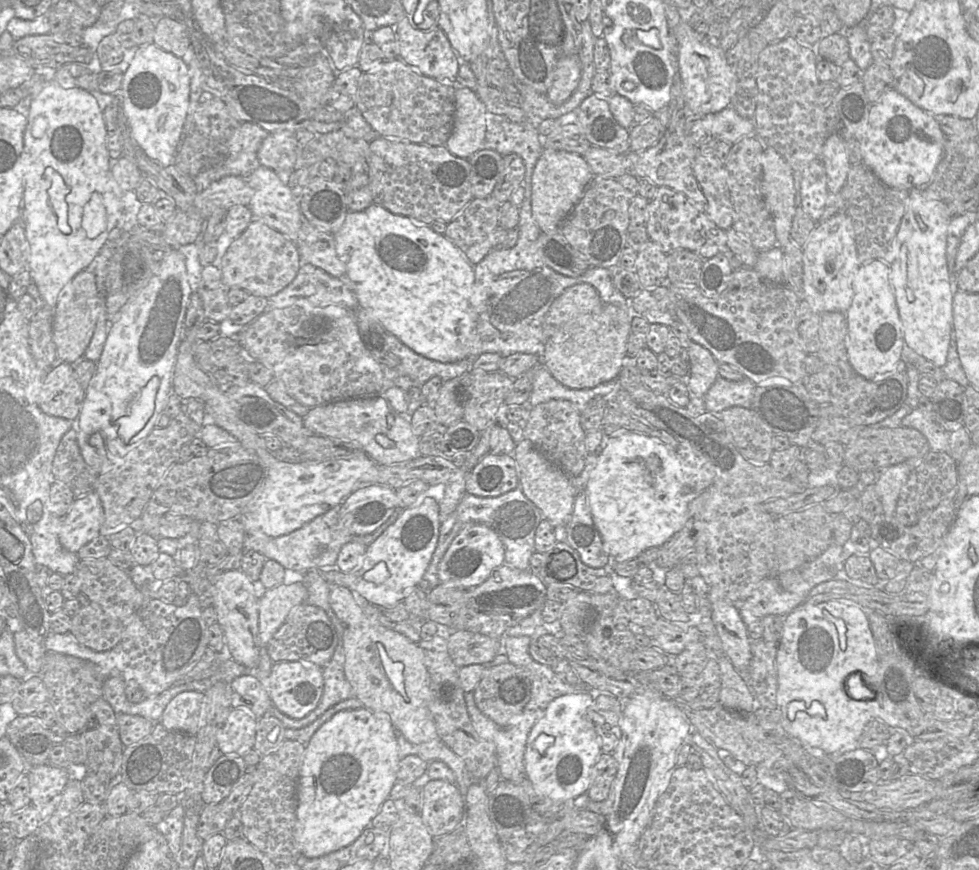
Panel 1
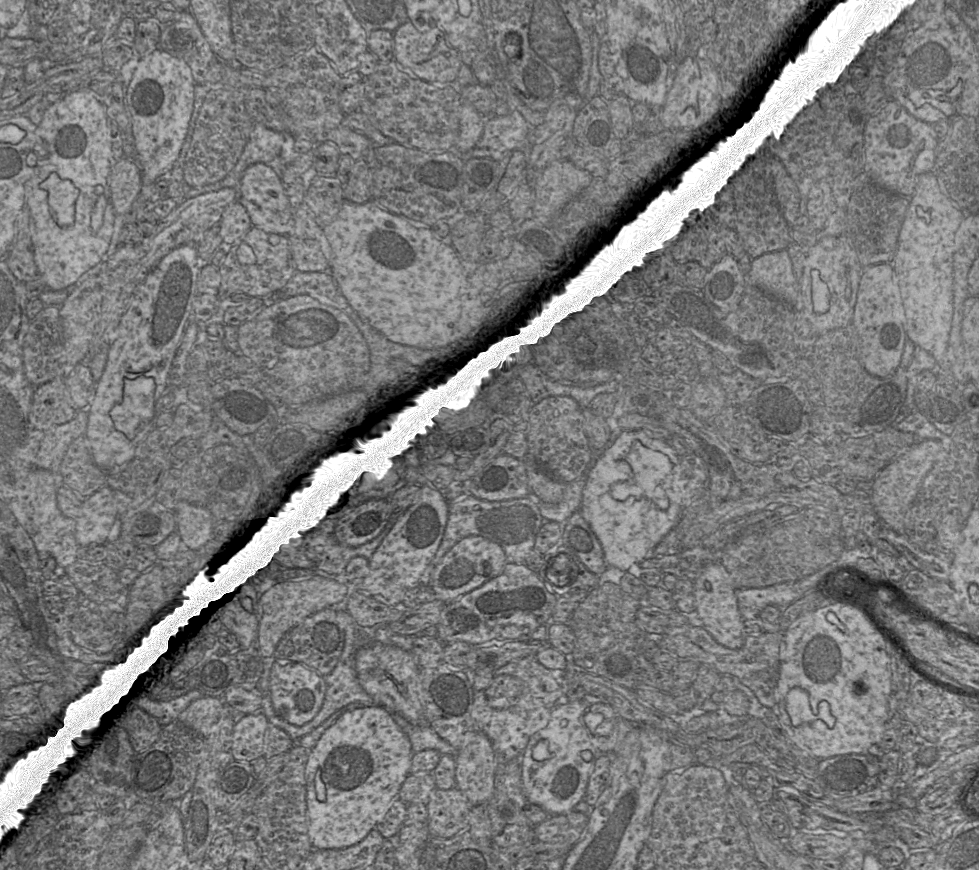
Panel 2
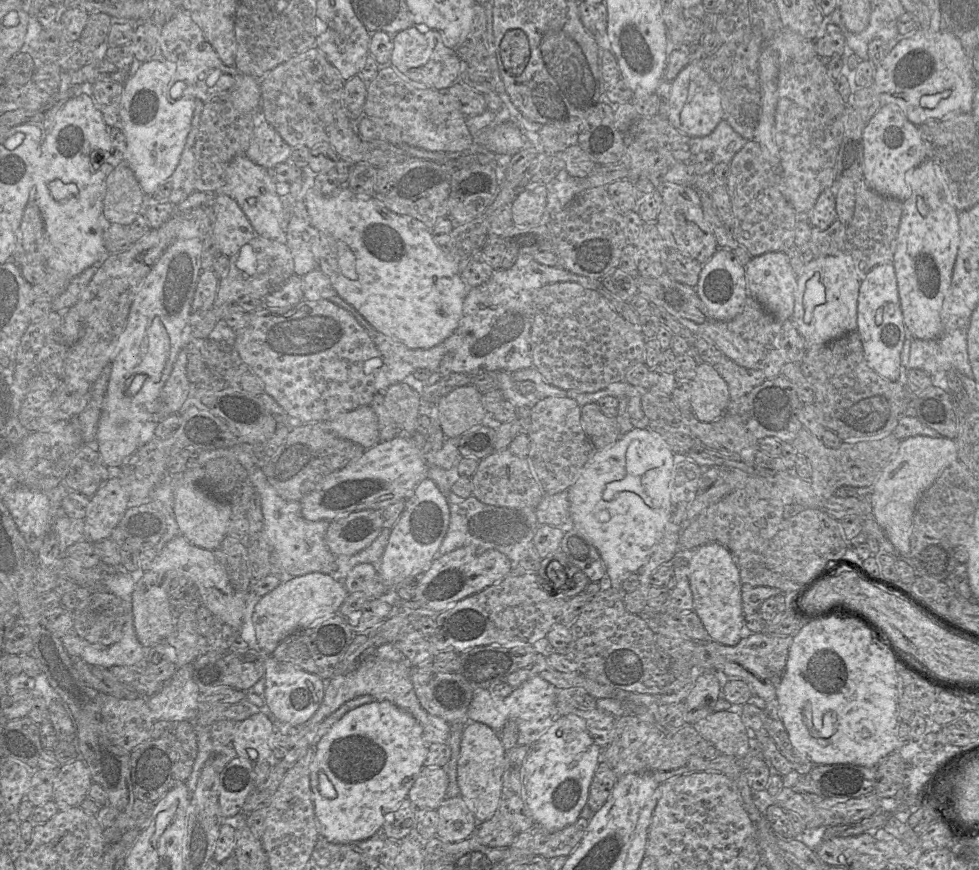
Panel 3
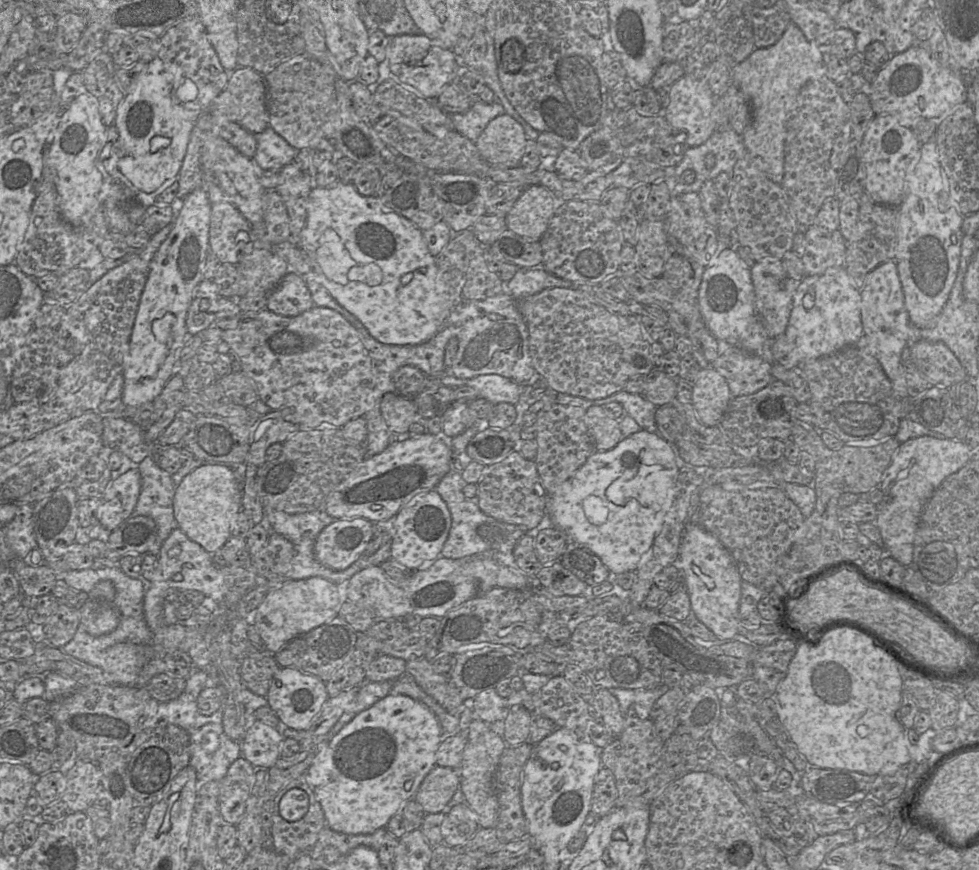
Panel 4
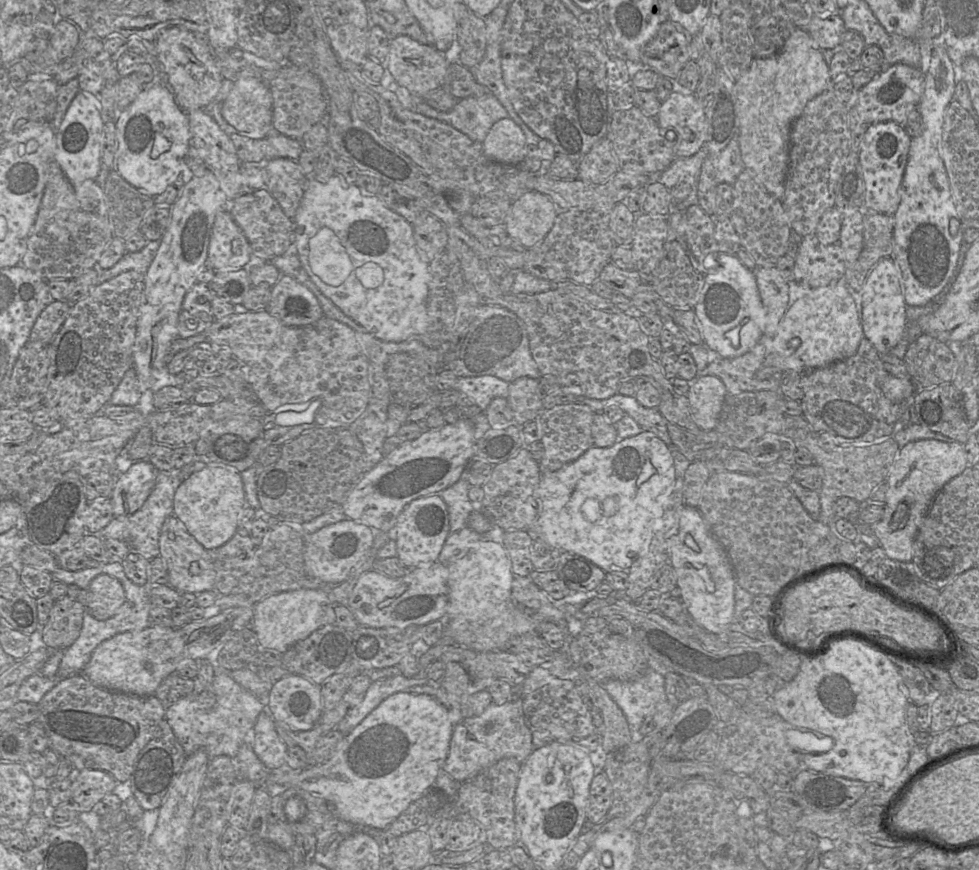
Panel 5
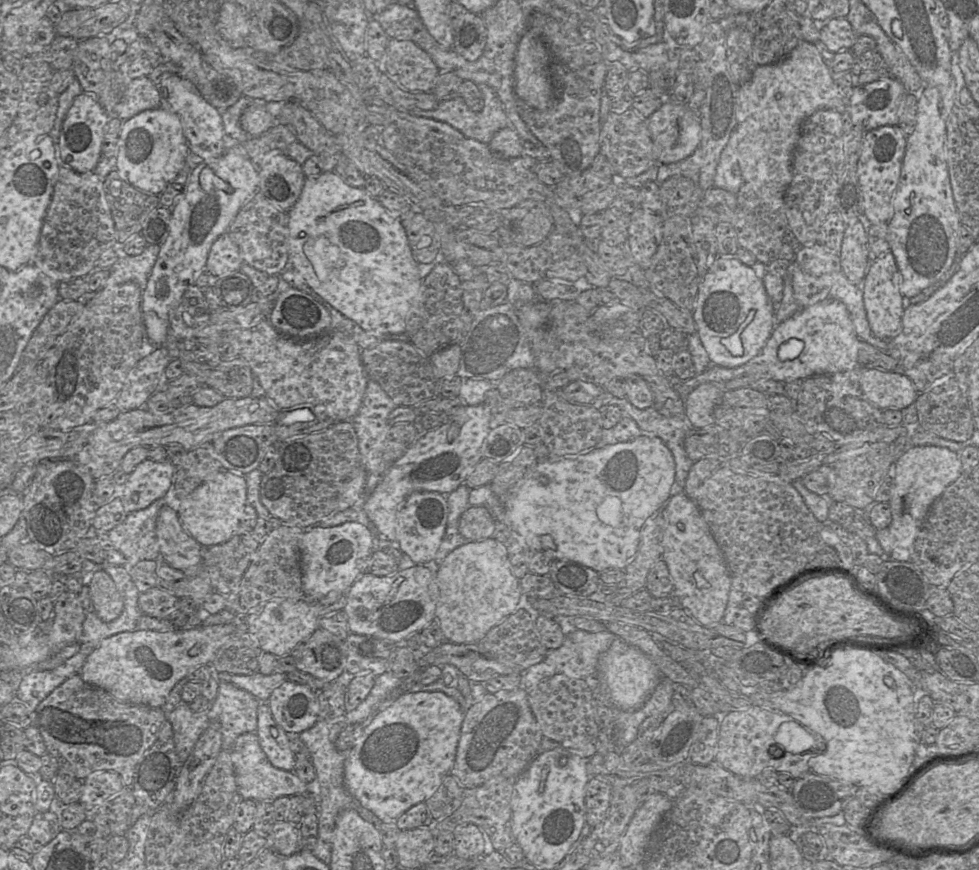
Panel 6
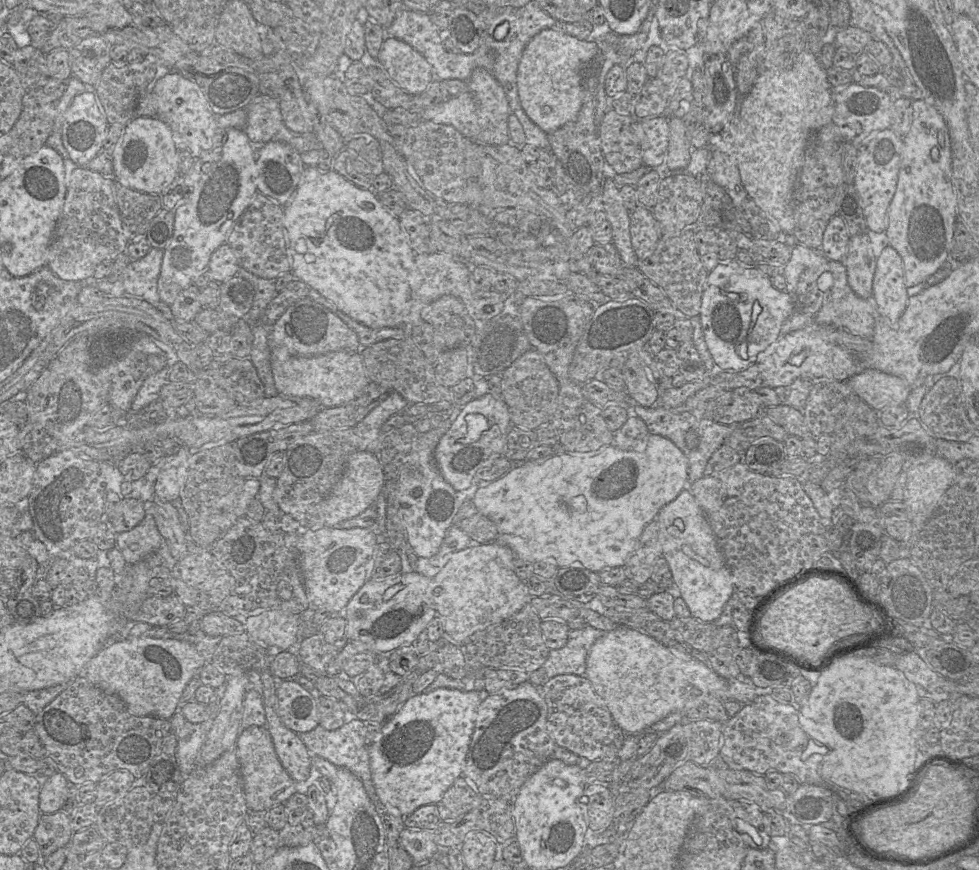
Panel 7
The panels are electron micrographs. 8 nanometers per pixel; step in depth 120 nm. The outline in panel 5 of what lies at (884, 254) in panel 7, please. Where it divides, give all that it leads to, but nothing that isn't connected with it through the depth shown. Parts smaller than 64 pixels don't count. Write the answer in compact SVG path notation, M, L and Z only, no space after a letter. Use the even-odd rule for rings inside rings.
M891 258L882 259L868 275L861 294L860 321L864 337L868 338L880 355L886 355L904 339L907 328L906 303L903 296L899 274Z

